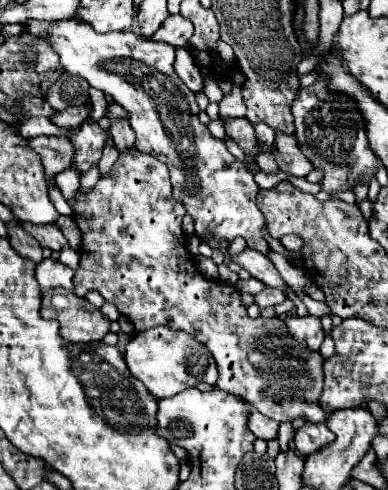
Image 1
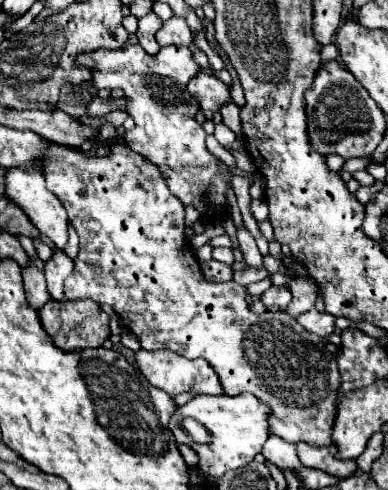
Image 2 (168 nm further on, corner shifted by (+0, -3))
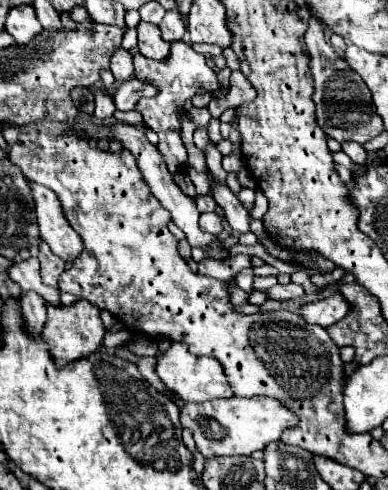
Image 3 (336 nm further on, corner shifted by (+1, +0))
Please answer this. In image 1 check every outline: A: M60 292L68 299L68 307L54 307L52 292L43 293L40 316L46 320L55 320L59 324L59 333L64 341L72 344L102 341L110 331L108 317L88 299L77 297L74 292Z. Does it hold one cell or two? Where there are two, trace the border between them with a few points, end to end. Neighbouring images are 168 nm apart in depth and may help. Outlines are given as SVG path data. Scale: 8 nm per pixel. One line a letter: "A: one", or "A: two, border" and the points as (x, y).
A: one

